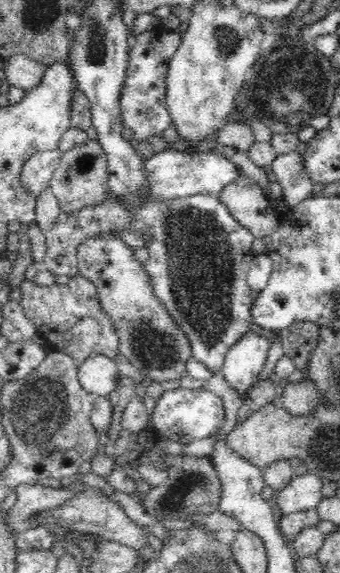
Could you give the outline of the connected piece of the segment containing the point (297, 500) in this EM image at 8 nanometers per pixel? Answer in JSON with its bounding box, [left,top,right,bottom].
[272,473,323,515]

